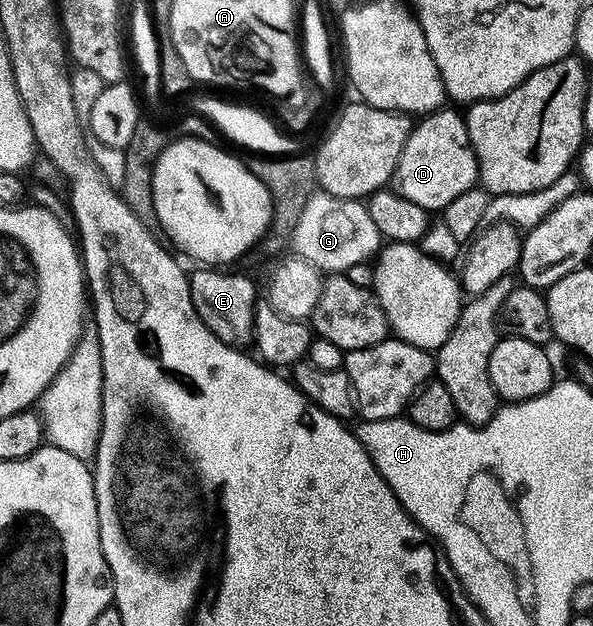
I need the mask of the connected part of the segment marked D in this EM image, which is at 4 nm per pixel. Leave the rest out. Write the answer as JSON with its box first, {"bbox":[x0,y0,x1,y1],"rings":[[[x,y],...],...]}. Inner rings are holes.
{"bbox":[393,109,479,213],"rings":[[[440,109],[422,116],[412,126],[395,167],[393,189],[405,201],[421,205],[428,213],[442,212],[455,197],[479,183],[479,162],[469,141],[467,120],[455,111]]]}

